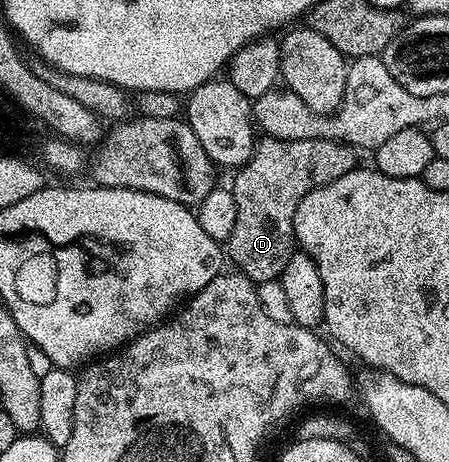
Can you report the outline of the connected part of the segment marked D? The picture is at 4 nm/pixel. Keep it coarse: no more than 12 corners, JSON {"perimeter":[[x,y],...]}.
{"perimeter":[[263,135],[233,173],[233,267],[277,281],[313,188],[359,167],[340,140]]}

